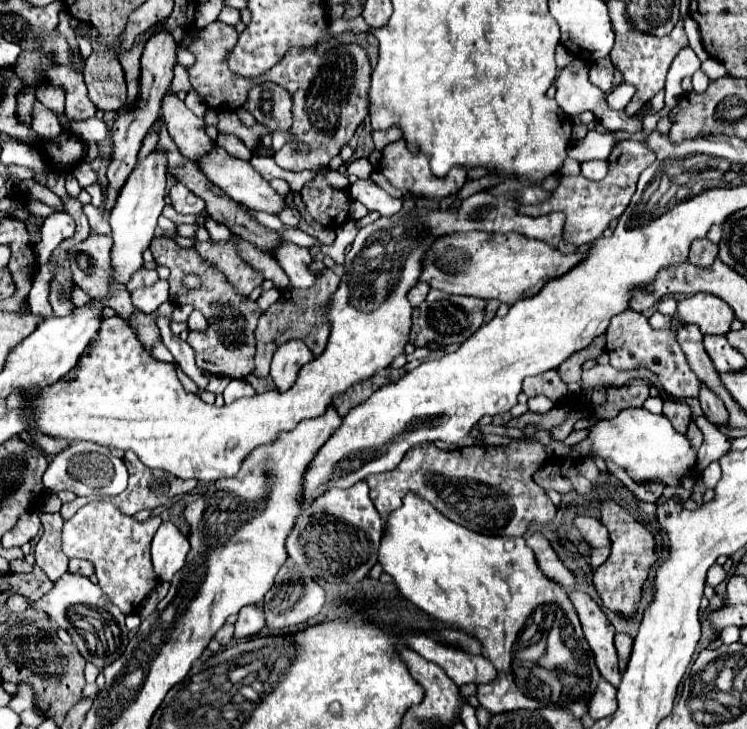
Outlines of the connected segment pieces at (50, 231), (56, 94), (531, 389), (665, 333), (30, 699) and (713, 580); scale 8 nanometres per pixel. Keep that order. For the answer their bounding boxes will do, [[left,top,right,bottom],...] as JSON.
[[35,211,75,263],[37,85,65,115],[523,369,567,403],[607,311,701,397],[9,683,35,713],[707,563,727,587]]

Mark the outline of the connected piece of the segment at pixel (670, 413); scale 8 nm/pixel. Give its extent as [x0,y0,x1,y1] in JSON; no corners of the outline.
[663,401,691,435]

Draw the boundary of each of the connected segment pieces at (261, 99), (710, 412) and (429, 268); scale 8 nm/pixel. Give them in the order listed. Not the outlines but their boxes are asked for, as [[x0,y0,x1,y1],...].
[[243,83,291,131],[699,385,729,427],[419,233,587,307]]

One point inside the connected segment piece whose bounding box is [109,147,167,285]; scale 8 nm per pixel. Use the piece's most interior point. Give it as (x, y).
(134, 218)

